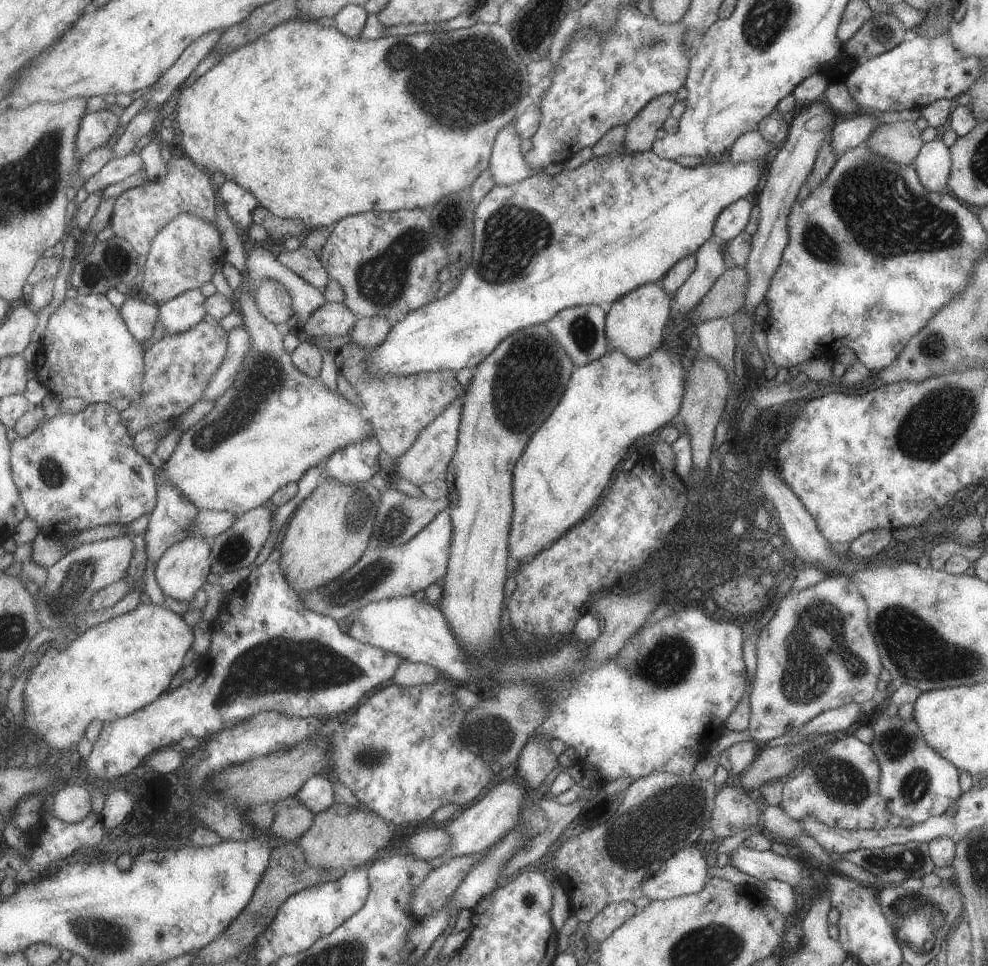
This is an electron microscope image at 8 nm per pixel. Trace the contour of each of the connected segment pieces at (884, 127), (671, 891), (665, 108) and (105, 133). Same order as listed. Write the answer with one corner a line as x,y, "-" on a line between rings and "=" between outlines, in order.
912,121
880,123
863,144
875,155
902,166
913,164
923,147
920,131
=
685,846
641,884
642,902
698,894
704,888
707,870
703,854
693,846
=
675,93
653,98
624,128
624,153
645,153
653,148
655,134
664,126
670,107
676,102
=
102,110
84,117
80,134
77,138
78,163
94,148
109,145
109,139
119,128
121,120
117,113

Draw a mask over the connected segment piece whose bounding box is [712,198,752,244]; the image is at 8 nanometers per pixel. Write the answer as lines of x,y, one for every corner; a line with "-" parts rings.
745,198
733,202
717,216
712,227
712,234
723,244
727,244
745,229
751,208
751,204

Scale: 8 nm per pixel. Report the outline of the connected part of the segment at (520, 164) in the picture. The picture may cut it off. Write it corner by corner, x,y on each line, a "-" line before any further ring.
516,120
509,124
499,134
494,146
490,172
496,186
510,186
541,172
559,175
563,170
566,170
563,163
548,165
542,170
533,170
528,164
526,154
523,154
523,150
521,150
522,137
518,134
516,126

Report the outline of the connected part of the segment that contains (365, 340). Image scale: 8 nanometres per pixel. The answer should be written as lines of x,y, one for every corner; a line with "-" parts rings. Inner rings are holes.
363,317
351,332
353,341
365,347
379,347
386,343
394,323
386,317

